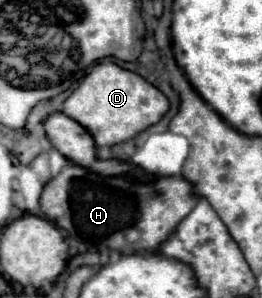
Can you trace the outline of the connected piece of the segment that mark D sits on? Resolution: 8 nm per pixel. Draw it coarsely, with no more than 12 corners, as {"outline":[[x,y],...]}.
{"outline":[[100,62],[62,112],[98,146],[134,138],[168,112],[140,74]]}

